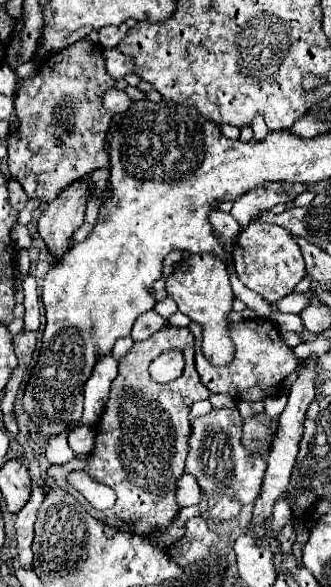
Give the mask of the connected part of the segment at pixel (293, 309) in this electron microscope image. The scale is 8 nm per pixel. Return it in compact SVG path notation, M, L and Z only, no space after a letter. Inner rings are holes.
M311 292L307 294L289 294L277 302L279 312L291 312L291 314L301 314L301 310L307 306L309 298L313 298Z

